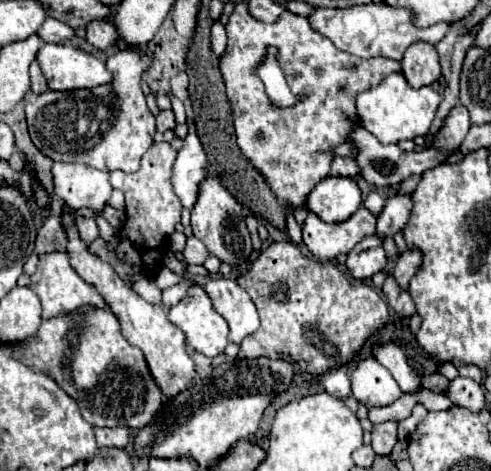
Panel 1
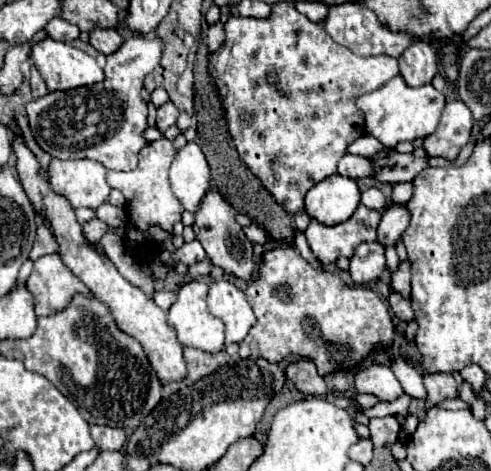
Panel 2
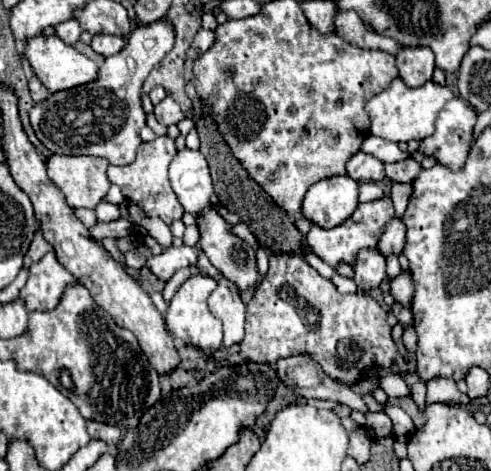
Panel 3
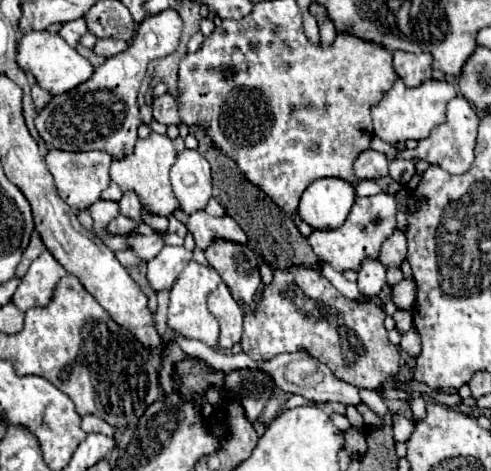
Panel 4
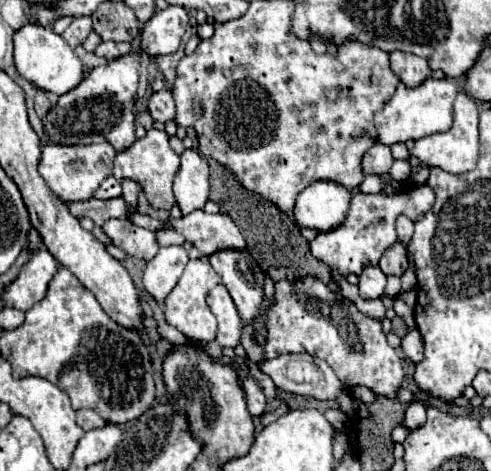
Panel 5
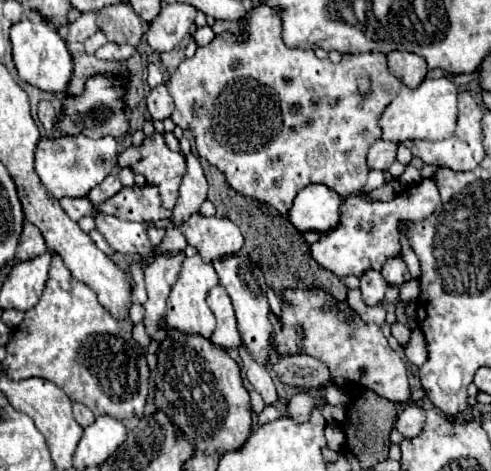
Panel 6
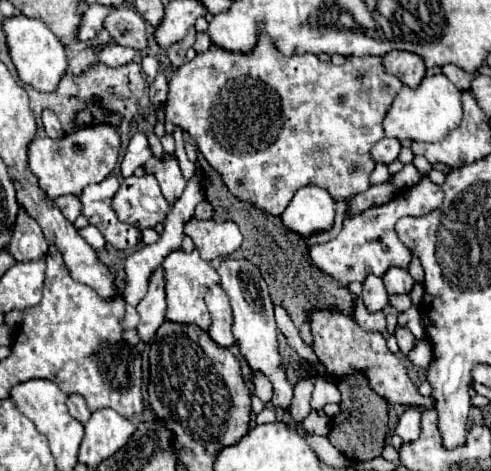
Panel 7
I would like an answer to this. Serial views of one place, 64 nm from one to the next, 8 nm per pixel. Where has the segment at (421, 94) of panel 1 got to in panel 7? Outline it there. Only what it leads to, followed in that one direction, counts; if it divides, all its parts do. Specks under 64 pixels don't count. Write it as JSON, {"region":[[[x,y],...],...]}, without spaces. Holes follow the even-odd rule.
{"region":[[[444,74],[426,76],[416,90],[402,86],[392,108],[384,118],[386,136],[398,138],[398,140],[418,140],[418,142],[442,140],[444,136],[448,136],[452,130],[460,126],[460,120],[462,120],[460,96],[462,92]]]}

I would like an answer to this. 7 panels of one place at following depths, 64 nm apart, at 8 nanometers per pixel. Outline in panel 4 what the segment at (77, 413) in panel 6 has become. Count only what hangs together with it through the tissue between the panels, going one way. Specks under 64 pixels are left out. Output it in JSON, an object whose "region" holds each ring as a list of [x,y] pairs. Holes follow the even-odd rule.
{"region":[[[96,414],[82,416],[80,426],[82,426],[84,432],[100,432],[100,434],[106,434],[106,436],[114,436],[116,434],[116,428],[110,426],[106,420],[100,420],[100,416],[96,416]]]}

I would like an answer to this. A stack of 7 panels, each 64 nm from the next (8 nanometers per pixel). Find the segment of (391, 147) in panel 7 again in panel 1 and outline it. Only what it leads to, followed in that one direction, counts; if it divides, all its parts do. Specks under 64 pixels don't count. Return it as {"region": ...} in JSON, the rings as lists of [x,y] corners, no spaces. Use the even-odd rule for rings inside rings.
{"region":[[[336,158],[330,168],[330,176],[348,176],[354,178],[360,174],[360,168],[354,158]]]}

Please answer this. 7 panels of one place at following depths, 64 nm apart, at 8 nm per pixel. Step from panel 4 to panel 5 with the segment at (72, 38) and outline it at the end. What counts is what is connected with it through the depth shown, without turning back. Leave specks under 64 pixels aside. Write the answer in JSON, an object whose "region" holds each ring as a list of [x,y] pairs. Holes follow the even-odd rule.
{"region":[[[80,16],[80,18],[74,18],[74,22],[64,30],[62,38],[72,46],[76,48],[78,44],[82,44],[86,40],[86,36],[92,32],[92,18],[90,16]]]}

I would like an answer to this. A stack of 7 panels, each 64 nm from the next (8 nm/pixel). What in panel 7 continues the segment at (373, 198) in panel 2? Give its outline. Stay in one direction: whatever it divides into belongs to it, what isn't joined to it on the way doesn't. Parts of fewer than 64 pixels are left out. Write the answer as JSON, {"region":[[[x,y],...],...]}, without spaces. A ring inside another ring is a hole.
{"region":[[[378,164],[370,176],[370,182],[372,184],[384,184],[390,180],[390,172],[388,172],[388,166],[386,164]]]}

